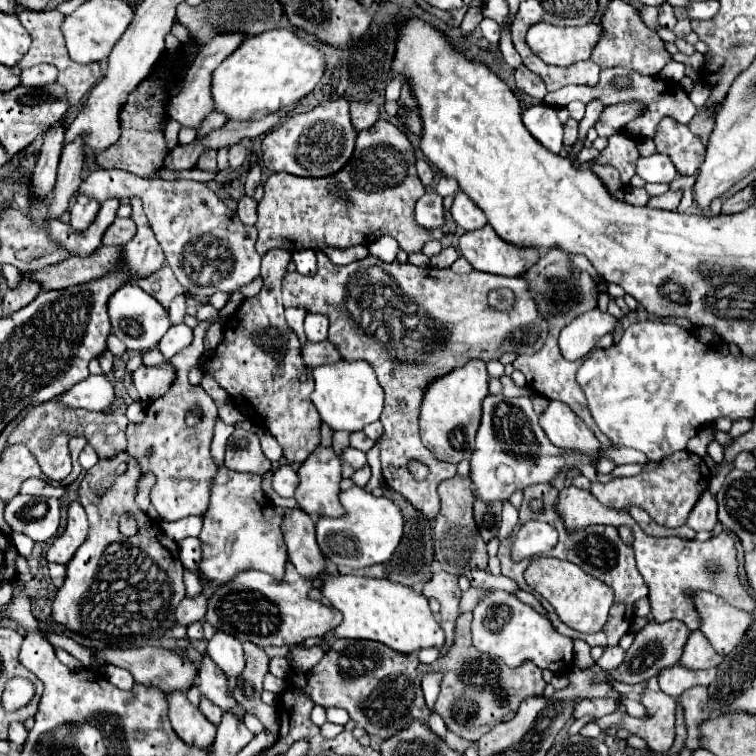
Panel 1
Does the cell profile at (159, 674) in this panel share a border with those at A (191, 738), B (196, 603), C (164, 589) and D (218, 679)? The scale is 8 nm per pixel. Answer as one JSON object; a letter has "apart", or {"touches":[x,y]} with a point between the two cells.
{"A":{"touches":[177,691]},"B":"apart","C":{"touches":[123,647]},"D":{"touches":[198,674]}}

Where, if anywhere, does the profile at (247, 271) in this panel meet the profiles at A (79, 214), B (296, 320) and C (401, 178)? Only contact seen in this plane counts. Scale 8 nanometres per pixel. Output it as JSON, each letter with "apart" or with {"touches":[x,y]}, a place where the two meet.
{"A":{"touches":[90,196]},"B":"apart","C":{"touches":[255,241]}}

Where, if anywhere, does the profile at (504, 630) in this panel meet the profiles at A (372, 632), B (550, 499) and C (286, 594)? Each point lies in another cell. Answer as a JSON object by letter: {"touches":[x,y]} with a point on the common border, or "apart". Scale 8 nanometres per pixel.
{"A":"apart","B":{"touches":[557,630]},"C":"apart"}

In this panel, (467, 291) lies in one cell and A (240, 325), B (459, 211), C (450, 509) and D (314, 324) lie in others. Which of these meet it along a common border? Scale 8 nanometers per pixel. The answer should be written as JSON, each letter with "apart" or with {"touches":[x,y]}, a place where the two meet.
{"A":{"touches":[281,290]},"B":"apart","C":{"touches":[439,495]},"D":{"touches":[327,318]}}

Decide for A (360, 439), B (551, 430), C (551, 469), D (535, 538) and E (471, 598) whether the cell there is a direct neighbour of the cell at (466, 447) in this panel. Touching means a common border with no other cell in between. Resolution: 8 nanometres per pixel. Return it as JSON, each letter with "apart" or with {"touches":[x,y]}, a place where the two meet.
{"A":"apart","B":"apart","C":{"touches":[478,426]},"D":"apart","E":"apart"}

